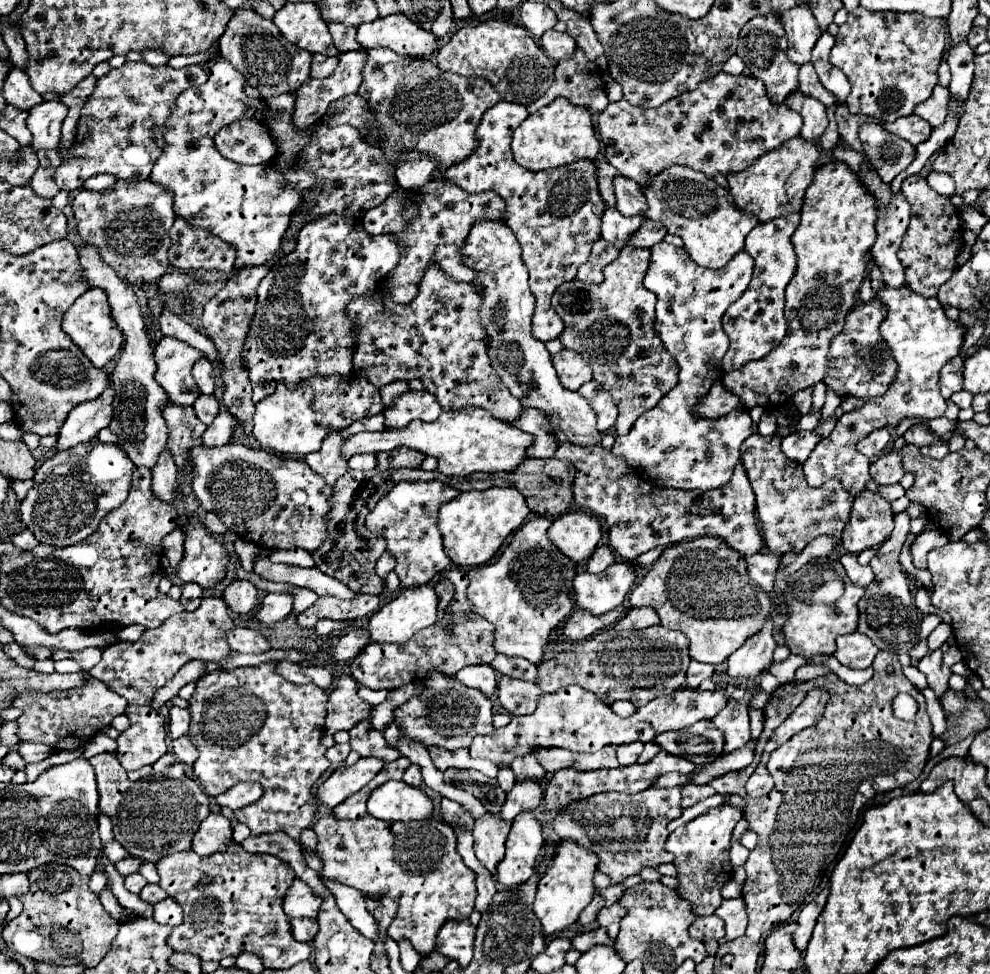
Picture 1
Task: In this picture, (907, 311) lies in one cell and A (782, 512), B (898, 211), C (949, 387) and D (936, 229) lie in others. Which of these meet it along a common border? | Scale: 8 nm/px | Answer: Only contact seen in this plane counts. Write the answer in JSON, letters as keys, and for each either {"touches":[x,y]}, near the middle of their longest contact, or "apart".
{"A":{"touches":[806,479]},"B":{"touches":[894,287]},"C":{"touches":[939,377]},"D":{"touches":[918,294]}}

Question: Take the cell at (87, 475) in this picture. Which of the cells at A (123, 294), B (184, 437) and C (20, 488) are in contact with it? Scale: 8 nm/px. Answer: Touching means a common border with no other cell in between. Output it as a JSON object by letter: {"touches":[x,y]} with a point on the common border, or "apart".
{"A":{"touches":[126,454]},"B":"apart","C":{"touches":[29,490]}}

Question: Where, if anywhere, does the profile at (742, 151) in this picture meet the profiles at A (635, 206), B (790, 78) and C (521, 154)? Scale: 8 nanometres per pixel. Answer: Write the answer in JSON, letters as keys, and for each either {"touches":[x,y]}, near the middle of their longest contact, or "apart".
{"A":{"touches":[630,179]},"B":{"touches":[765,89]},"C":{"touches":[597,135]}}

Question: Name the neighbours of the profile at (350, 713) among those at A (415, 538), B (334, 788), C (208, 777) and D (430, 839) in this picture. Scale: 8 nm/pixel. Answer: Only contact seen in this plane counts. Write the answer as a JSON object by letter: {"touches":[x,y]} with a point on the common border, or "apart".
{"A":"apart","B":"apart","C":{"touches":[325,712]},"D":"apart"}

